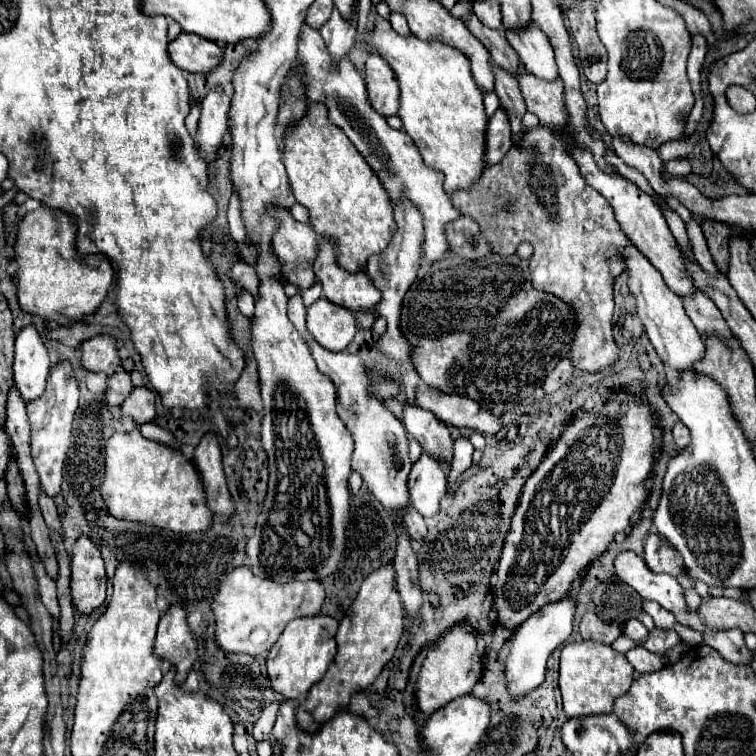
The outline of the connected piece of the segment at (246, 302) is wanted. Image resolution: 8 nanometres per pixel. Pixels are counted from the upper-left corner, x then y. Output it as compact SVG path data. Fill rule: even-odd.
M244 291L244 293L238 297L238 309L240 309L240 313L246 315L248 319L250 319L250 315L254 315L255 301L252 299L250 293Z

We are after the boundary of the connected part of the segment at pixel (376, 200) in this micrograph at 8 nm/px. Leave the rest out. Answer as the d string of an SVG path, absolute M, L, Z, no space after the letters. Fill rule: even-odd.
M322 103L310 105L306 117L286 131L284 165L296 201L310 211L314 231L336 239L340 245L338 263L346 271L364 271L372 255L388 249L396 233L390 227L396 225L390 197L378 175L368 167L366 159L350 143L344 131L330 123L328 111Z

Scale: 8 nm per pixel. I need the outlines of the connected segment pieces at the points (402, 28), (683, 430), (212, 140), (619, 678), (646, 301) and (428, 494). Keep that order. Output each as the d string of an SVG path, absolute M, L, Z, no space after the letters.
M392 13L390 15L390 25L402 35L402 37L408 37L408 35L412 35L412 31L410 31L410 27L406 25L406 19L400 15L400 13Z
M676 423L672 429L672 435L674 435L674 441L680 449L684 449L690 443L690 429L684 423Z
M214 89L200 101L200 109L202 115L198 121L198 129L194 133L194 143L202 159L210 163L208 159L216 157L222 137L228 131L230 97L224 95L222 89Z
M598 641L568 643L560 655L560 691L564 701L564 713L568 717L580 715L608 715L618 697L622 697L632 685L632 665L622 653Z
M626 247L620 255L626 259L626 269L630 275L628 287L632 295L636 297L638 317L642 319L646 335L650 337L650 343L654 345L658 357L662 359L664 365L680 373L694 371L696 363L702 361L706 347L704 347L702 335L698 335L698 329L694 327L694 323L690 323L690 317L686 315L684 305L682 305L682 299L666 287L662 275L648 263L648 259L640 251L636 251L636 247Z
M422 453L410 471L412 507L422 517L434 517L440 509L440 499L446 495L446 473L438 459Z

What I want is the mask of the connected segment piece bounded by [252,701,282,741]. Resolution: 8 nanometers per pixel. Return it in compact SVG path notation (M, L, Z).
M272 701L260 715L260 719L256 721L254 729L252 729L252 735L256 741L262 741L262 739L268 739L270 737L270 731L274 727L274 721L276 721L276 715L280 711L280 701Z

